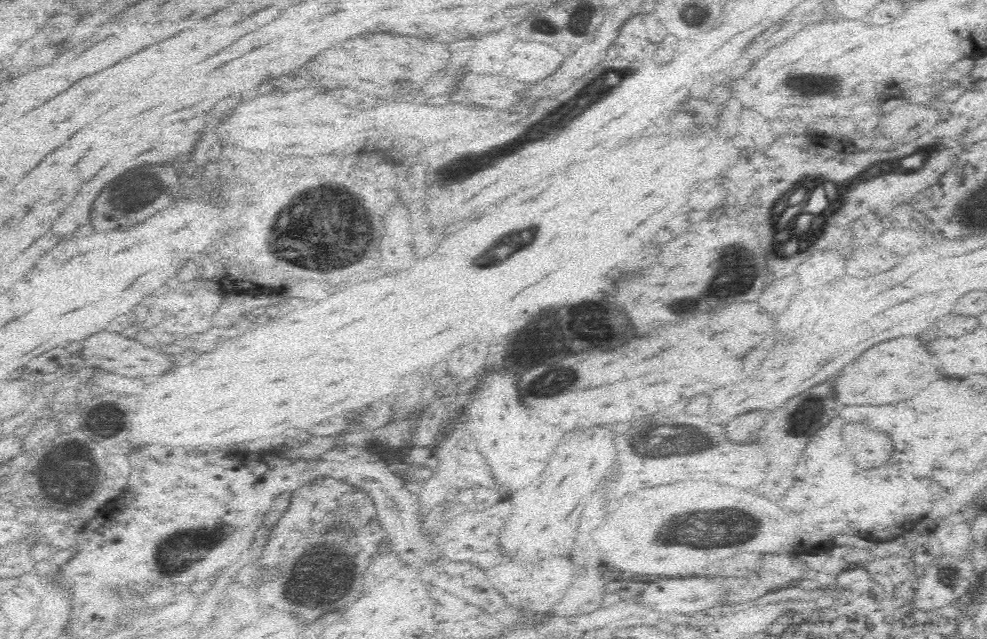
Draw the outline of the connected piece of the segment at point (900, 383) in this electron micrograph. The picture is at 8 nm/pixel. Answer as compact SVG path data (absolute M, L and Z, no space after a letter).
M906 336L906 338L894 338L888 342L882 342L878 346L872 346L862 356L854 358L844 370L836 374L836 378L830 378L830 398L844 404L884 404L906 398L910 392L922 388L930 380L938 380L940 374L932 368L924 348L918 340Z

